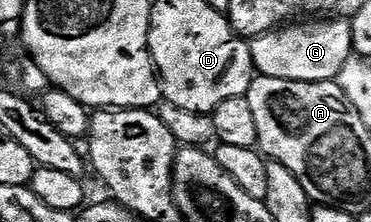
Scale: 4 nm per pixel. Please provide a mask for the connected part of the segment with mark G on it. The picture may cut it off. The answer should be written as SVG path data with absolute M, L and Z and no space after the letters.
M306 20L303 26L286 24L250 42L255 71L261 76L297 82L328 82L337 79L344 60L352 57L354 45L349 21Z

